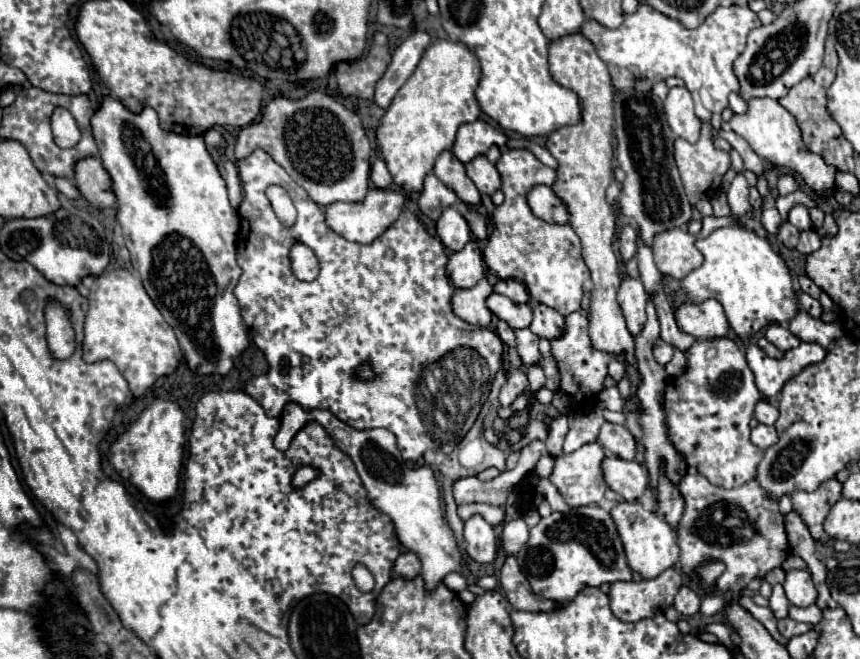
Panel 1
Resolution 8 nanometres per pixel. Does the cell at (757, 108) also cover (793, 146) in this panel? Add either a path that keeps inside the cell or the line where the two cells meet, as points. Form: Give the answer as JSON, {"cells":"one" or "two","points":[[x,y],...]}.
{"cells":"one","points":[[785,152]]}

